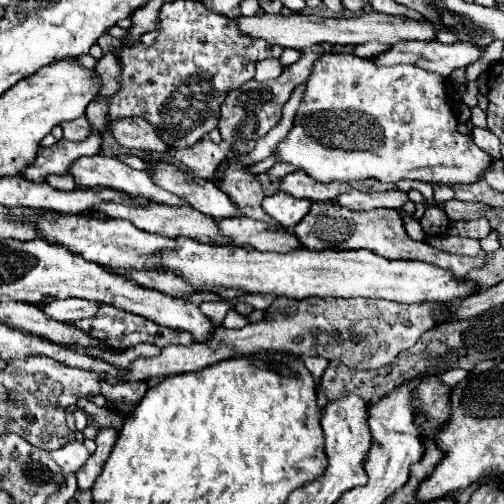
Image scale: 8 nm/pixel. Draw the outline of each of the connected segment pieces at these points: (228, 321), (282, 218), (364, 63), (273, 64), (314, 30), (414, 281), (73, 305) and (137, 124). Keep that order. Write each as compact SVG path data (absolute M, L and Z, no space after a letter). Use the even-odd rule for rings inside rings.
M230 309L222 325L224 325L224 327L228 327L228 329L242 329L242 327L246 327L248 323L250 323L250 321L248 321L248 317L242 317L242 315L238 315L234 309Z
M276 191L274 195L266 197L262 207L264 211L274 217L284 229L292 229L298 221L302 221L302 217L308 213L312 201L308 199L296 199L296 197L288 197L290 193L284 191Z
M324 53L312 67L308 89L294 117L294 125L274 153L280 161L308 171L310 177L320 183L360 179L396 183L400 179L416 179L450 187L472 185L490 171L494 159L484 153L470 135L460 135L456 131L456 117L450 105L452 101L444 91L444 77L438 77L436 73L424 71L416 65L376 67L372 59L360 59L348 53Z
M264 59L256 65L256 81L268 81L268 79L276 79L280 77L280 73L284 71L284 67L280 65L278 59Z
M264 13L262 17L236 17L234 19L238 29L254 39L264 39L268 43L280 45L280 47L292 47L292 49L306 49L316 43L330 43L330 45L360 45L368 41L380 41L380 43L400 43L400 41L436 41L436 29L430 21L414 21L404 15L384 15L384 13L360 13L358 17L316 17L316 15L268 15Z
M176 239L174 251L160 253L160 261L176 271L186 283L198 291L204 287L228 287L242 289L246 293L270 293L278 297L374 297L398 303L450 303L476 293L476 285L468 279L458 279L452 273L426 265L422 261L384 259L376 253L360 251L310 251L296 249L292 253L262 253L256 249L244 249L236 245L208 245L194 239Z
M60 299L44 307L44 313L56 317L58 321L80 321L84 317L96 315L96 311L98 311L98 303L84 299Z
M142 117L114 119L110 123L110 131L122 147L150 151L150 153L168 151L168 147L164 147L164 141L156 137L156 131L152 129L152 125L148 125L148 121L144 121Z

